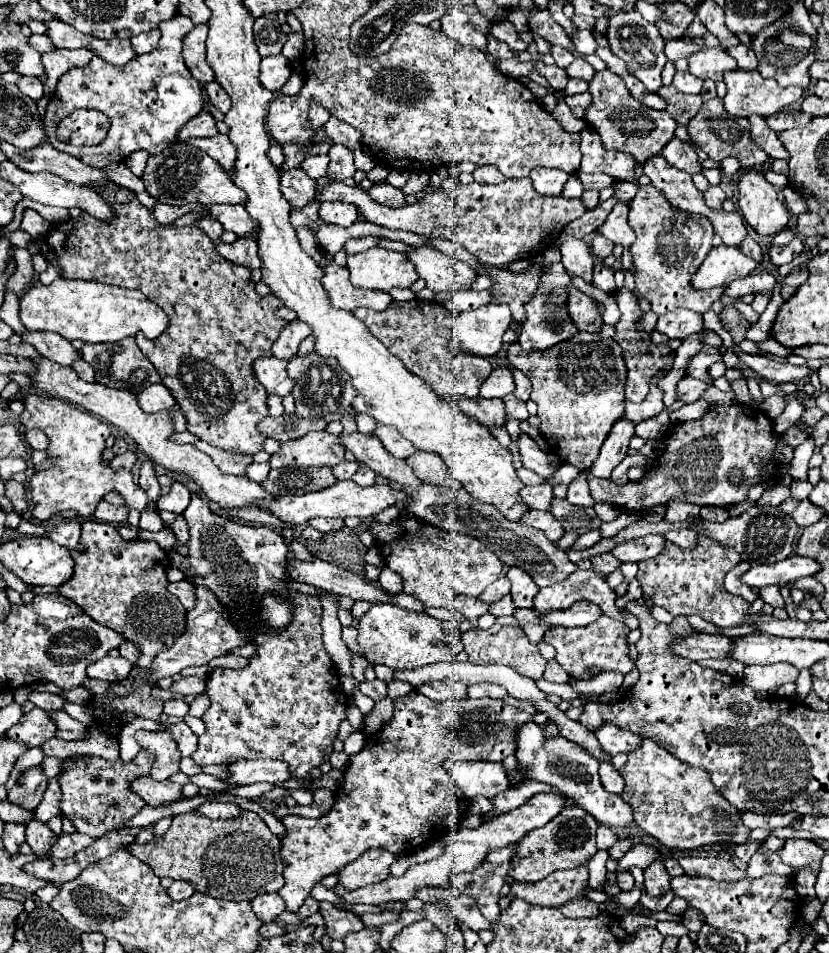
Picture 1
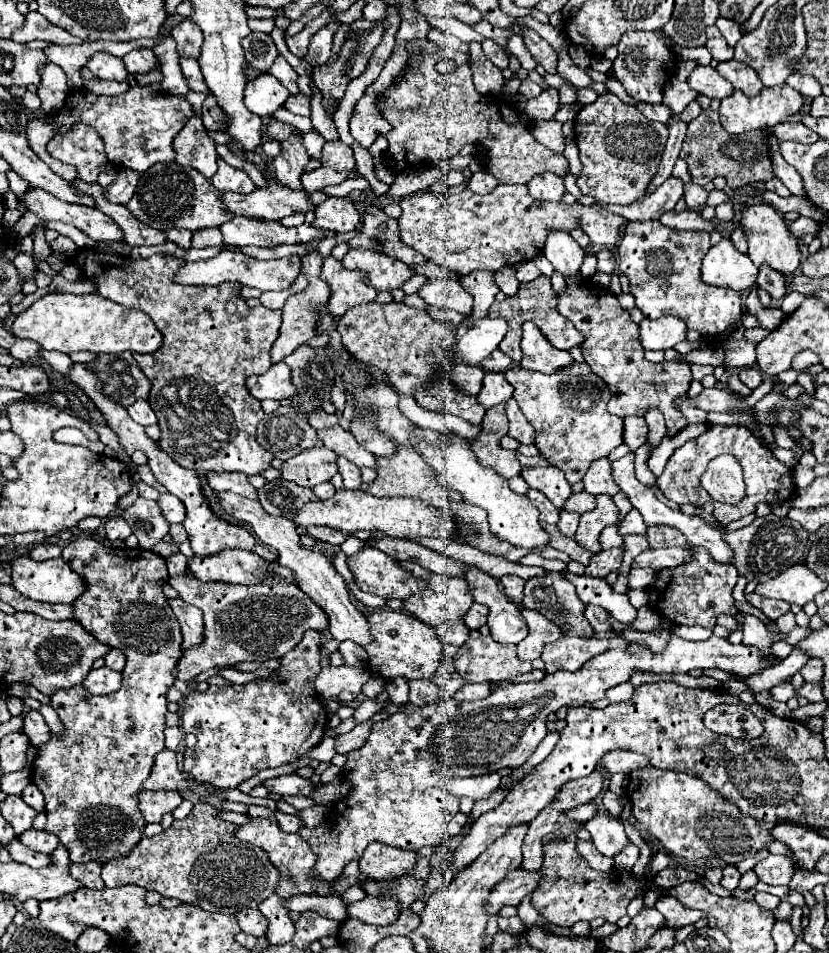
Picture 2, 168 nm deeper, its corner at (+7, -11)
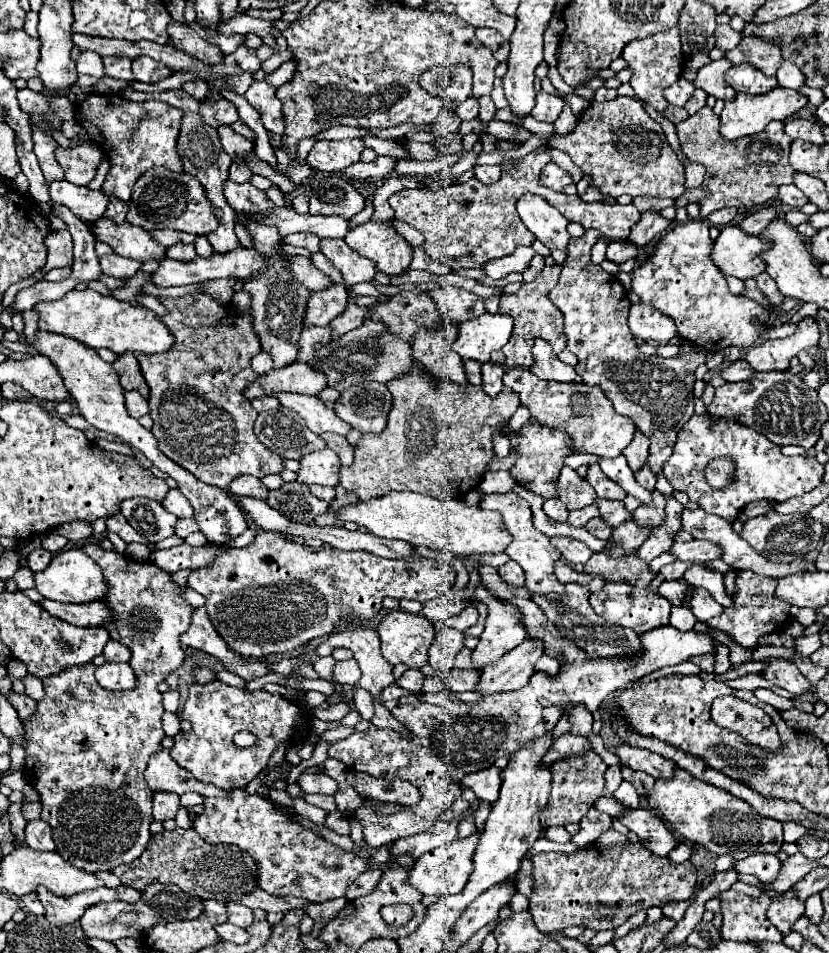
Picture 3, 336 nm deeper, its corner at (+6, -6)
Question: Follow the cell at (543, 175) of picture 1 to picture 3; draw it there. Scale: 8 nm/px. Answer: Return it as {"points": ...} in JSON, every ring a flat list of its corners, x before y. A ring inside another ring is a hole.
{"points":[[550,162,542,168,542,174,540,174,540,184,542,186,546,186,550,190,556,190,556,192,562,192,562,188,570,182,572,182,572,176,566,170,562,170,558,164]]}

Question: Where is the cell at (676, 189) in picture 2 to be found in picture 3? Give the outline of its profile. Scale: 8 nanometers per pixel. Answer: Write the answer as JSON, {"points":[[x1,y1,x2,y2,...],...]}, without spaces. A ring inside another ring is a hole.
{"points":[[646,210,646,212,642,212,640,222,632,228,630,240,632,240,632,244,644,248,644,246,648,246,656,236,664,234,664,232,668,230,668,226,670,226,670,222,664,220,658,212]]}

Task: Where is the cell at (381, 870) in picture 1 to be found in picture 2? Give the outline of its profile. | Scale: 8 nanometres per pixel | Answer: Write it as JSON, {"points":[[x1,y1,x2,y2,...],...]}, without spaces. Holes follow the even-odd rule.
{"points":[[373,843,359,859,359,869,367,879,383,881,409,871,419,859,417,851,405,851,383,843]]}

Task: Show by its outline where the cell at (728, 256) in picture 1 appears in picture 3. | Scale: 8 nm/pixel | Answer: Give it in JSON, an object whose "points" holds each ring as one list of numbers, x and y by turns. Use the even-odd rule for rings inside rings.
{"points":[[734,222,728,224,716,238,712,260,724,274,736,276,740,280,756,278,760,272,766,270,766,262,762,260,760,252,770,246,772,242,744,232]]}

